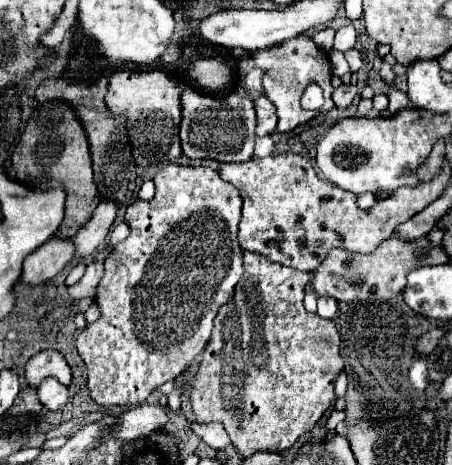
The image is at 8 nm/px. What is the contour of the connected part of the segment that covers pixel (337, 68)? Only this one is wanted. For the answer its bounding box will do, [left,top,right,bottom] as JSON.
[330,50,352,76]

